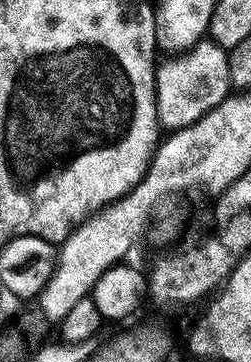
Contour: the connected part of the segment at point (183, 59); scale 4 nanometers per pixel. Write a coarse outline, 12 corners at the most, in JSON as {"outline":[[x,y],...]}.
{"outline":[[214,43],[158,64],[164,128],[188,127],[227,98]]}

